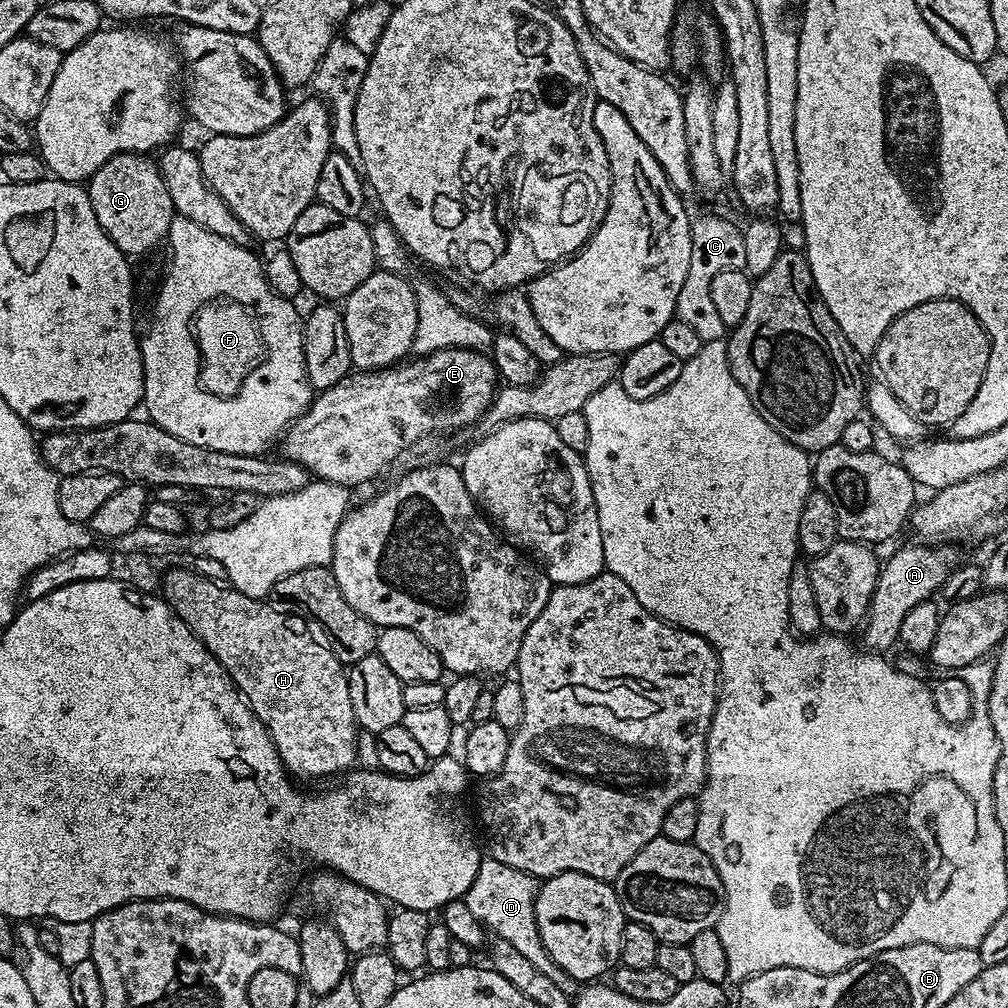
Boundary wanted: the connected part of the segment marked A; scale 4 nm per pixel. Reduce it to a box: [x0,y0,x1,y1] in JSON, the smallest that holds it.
[862,546,950,654]

